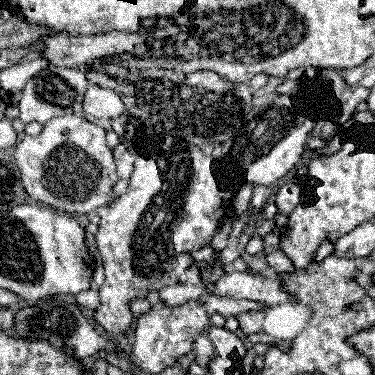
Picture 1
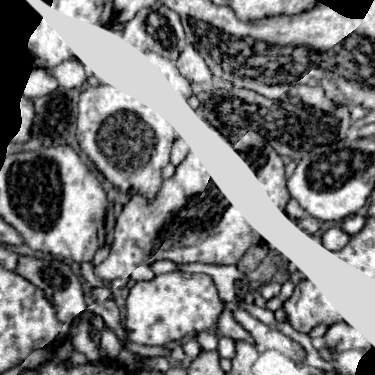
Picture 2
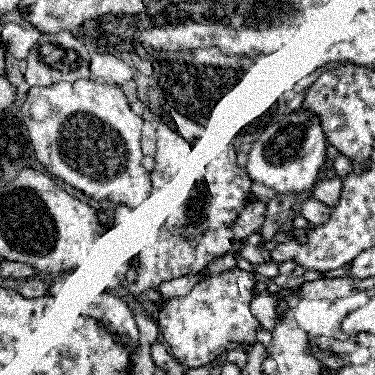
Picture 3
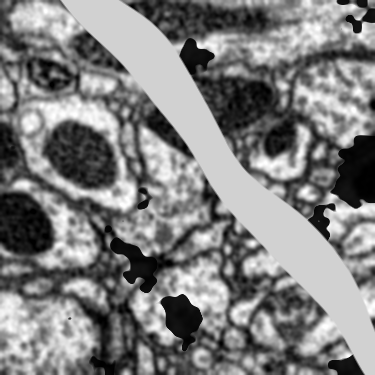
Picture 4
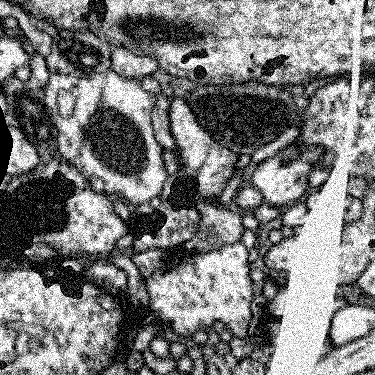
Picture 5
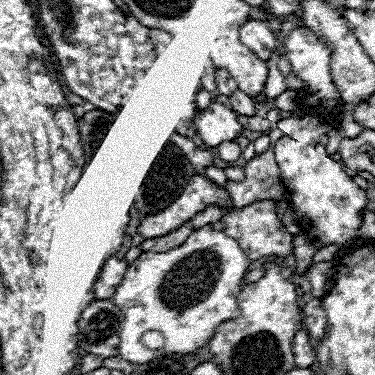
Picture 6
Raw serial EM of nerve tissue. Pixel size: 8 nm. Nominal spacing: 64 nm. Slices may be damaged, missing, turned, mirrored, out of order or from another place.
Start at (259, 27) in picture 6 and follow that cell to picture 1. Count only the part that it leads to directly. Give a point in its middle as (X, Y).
(364, 242)

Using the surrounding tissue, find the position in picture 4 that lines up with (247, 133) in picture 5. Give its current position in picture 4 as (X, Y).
(236, 120)

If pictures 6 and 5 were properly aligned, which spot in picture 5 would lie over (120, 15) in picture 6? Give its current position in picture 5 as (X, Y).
(373, 178)

